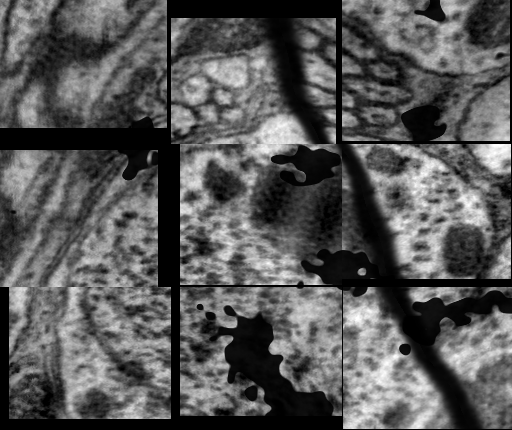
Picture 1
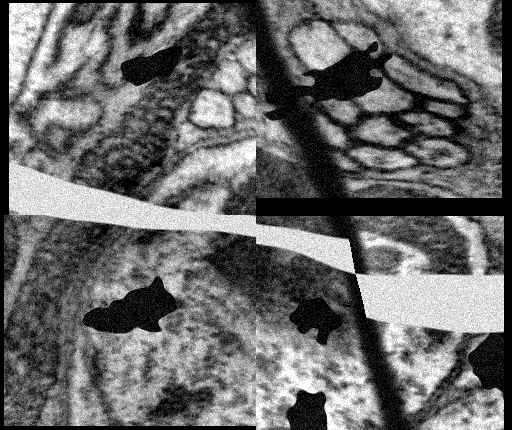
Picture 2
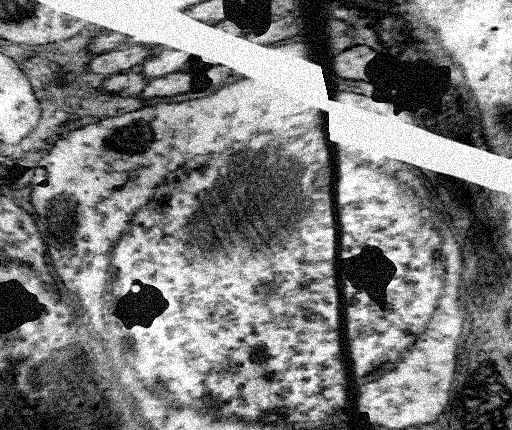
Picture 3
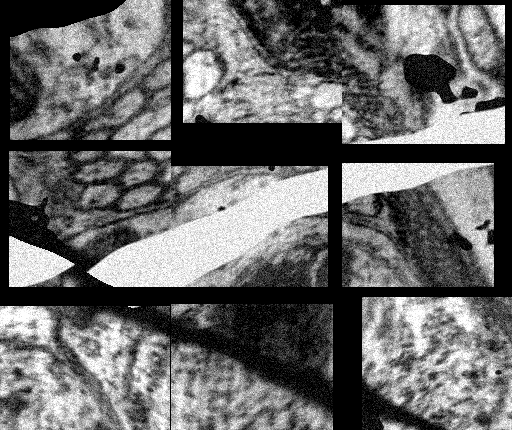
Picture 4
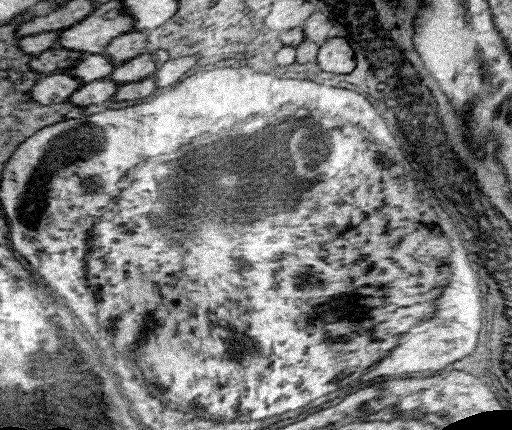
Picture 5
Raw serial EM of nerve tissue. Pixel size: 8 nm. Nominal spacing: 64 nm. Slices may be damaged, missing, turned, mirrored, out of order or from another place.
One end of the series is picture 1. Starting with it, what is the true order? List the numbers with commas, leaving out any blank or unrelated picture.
1, 3, 4, 5, 2

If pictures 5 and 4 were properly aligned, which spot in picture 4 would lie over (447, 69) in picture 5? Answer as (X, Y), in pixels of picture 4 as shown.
(466, 215)

